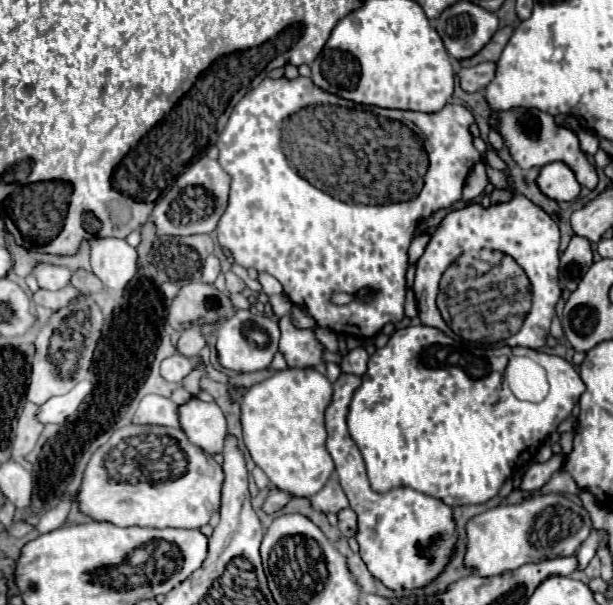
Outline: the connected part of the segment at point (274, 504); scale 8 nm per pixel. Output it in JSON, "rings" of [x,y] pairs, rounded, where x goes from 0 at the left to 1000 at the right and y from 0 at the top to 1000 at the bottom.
{"rings":[[[447,807],[447,810],[440,810],[437,813],[437,820],[431,823],[431,833],[427,833],[427,843],[434,846],[434,850],[447,850],[447,846],[454,846],[454,843],[460,843],[473,826],[480,826],[483,820],[480,817],[473,817],[473,813],[463,813],[463,810],[454,810],[454,807]]]}

